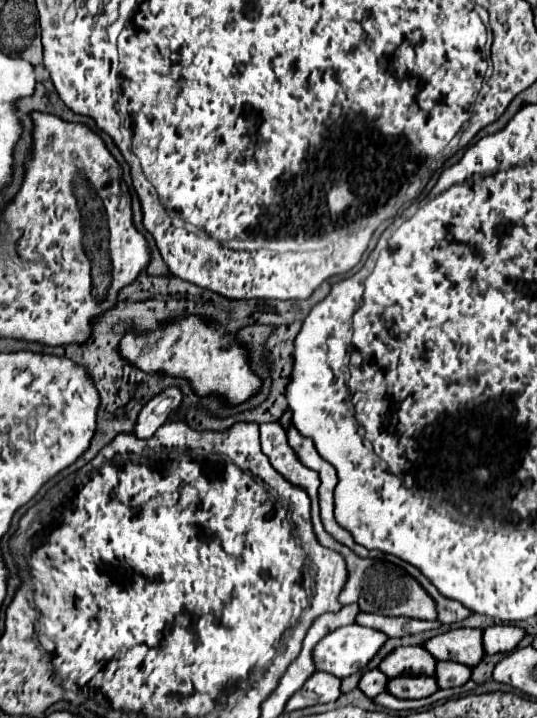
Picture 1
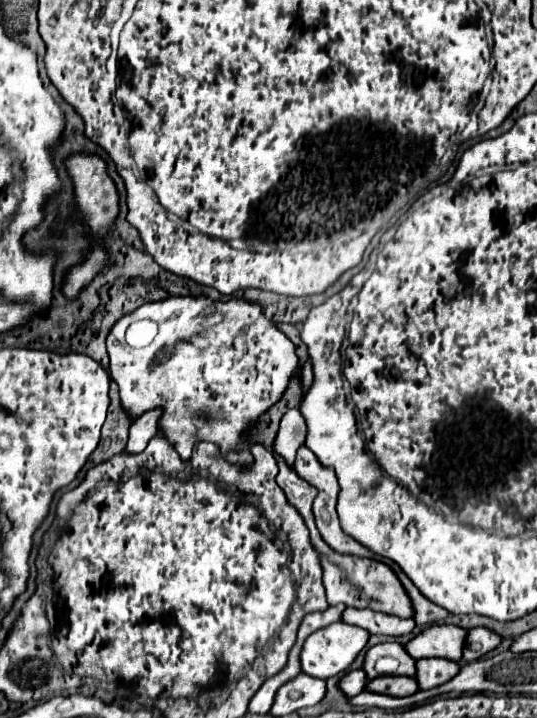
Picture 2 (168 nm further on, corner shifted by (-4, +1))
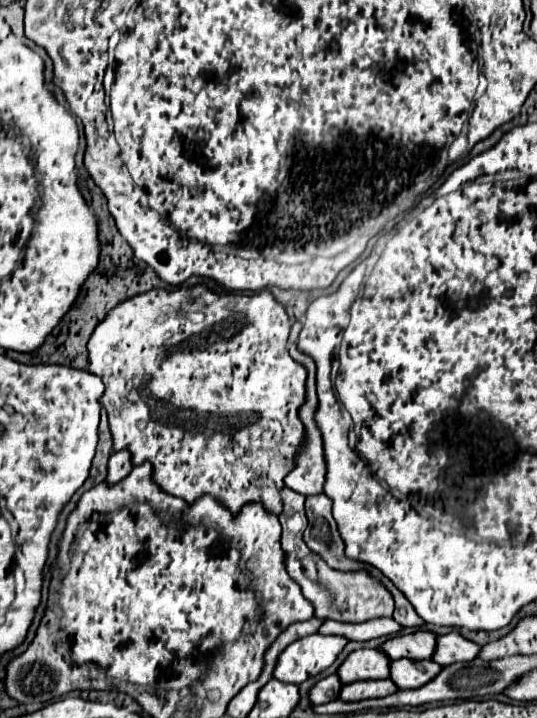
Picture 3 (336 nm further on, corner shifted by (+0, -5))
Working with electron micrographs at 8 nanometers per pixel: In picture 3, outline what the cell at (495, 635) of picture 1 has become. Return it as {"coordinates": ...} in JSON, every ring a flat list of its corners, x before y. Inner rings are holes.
{"coordinates":[[451,632,437,638,437,648,433,660,441,666,449,666,455,662,471,662,477,658,481,646,463,638,459,632]]}

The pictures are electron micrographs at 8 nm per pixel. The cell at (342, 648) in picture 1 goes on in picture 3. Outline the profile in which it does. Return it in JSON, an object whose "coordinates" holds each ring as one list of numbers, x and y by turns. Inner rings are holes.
{"coordinates":[[305,636,285,648,285,652,279,656,273,676,281,682,301,684,327,670,337,660,347,642,349,640,343,636]]}

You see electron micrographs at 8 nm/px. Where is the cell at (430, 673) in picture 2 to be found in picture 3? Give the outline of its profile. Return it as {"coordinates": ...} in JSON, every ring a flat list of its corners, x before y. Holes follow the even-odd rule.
{"coordinates":[[393,660,391,662,391,680,401,690,415,690,431,682,441,672,441,666,433,660]]}

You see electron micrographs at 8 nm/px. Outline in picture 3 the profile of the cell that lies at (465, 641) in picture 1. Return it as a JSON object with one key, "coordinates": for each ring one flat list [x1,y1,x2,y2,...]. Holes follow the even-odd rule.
{"coordinates":[[417,630,407,636,397,636,393,640,387,640,381,650,391,658,411,658,411,660,431,660,437,648,437,634]]}

